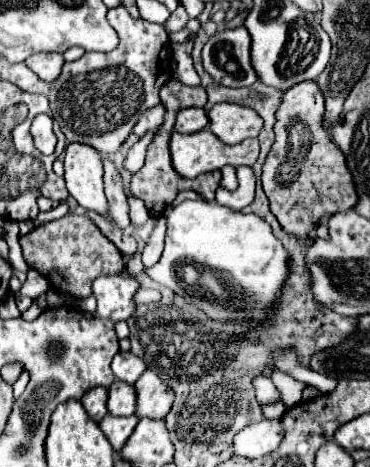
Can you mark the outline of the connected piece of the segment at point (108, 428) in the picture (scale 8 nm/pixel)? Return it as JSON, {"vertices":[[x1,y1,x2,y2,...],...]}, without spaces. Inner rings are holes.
{"vertices":[[107,415,107,417,99,423,99,427,101,427,101,431,105,433,107,441,111,443,111,447,113,447,115,451,119,451,119,447,121,447,121,445,129,439,129,435,133,433,137,421,139,421,139,419,137,419,135,415,131,415,131,417,113,417,113,415]]}

